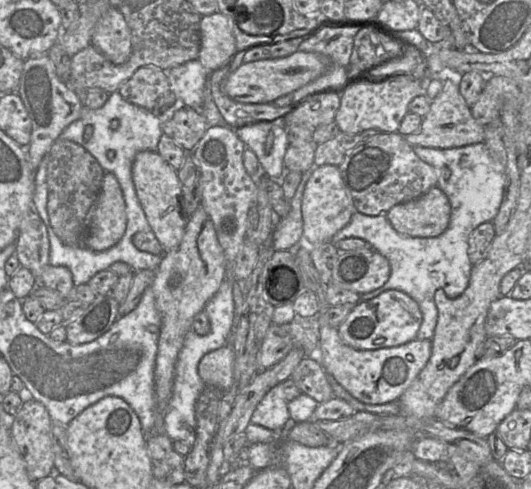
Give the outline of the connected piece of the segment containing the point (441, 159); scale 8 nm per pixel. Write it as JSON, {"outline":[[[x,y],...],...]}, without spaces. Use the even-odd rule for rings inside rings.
{"outline":[[[483,142],[448,149],[422,146],[413,148],[421,160],[436,170],[437,187],[445,193],[451,206],[448,228],[437,237],[409,237],[399,234],[386,214],[368,216],[355,211],[350,222],[330,241],[336,246],[341,240],[360,238],[387,258],[391,268],[388,281],[374,291],[360,294],[360,301],[371,300],[388,290],[406,293],[417,302],[423,317],[416,338],[430,340],[438,320],[435,292],[442,289],[448,298],[455,299],[467,288],[473,267],[468,257],[469,237],[476,227],[484,222],[492,222],[497,215],[504,196],[506,174],[503,166],[491,157]]]}

